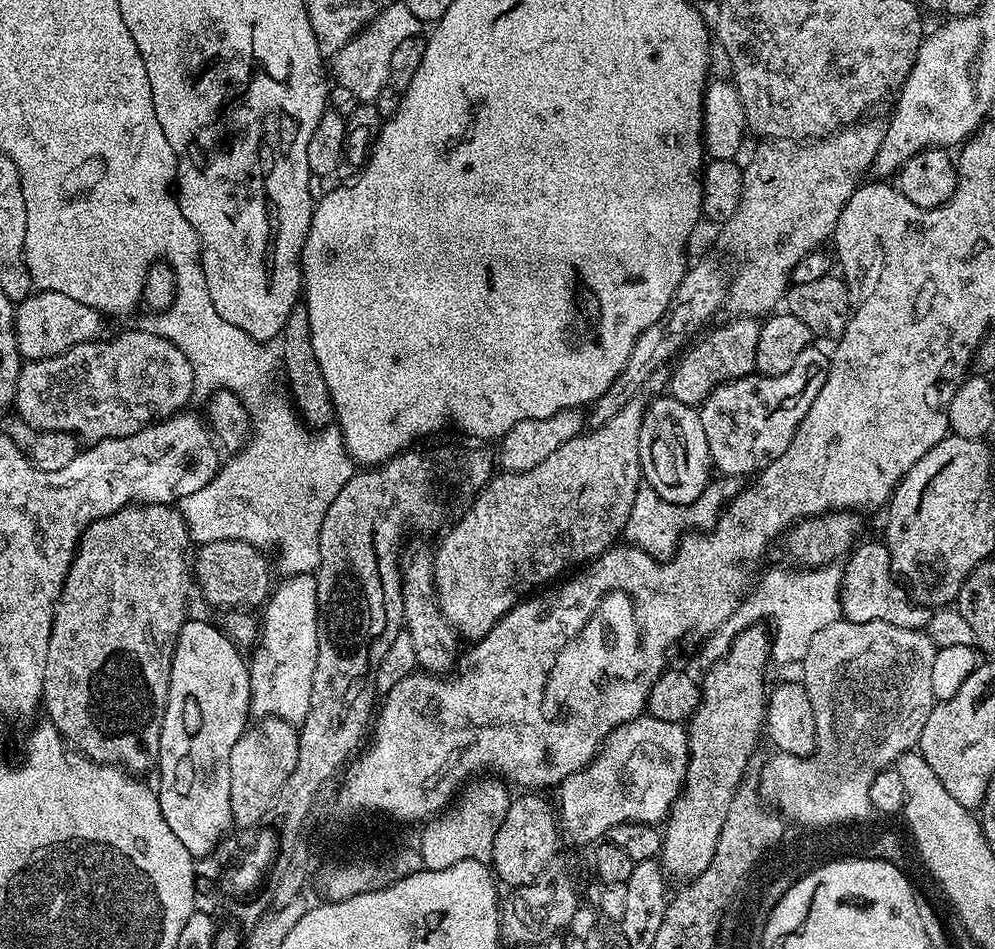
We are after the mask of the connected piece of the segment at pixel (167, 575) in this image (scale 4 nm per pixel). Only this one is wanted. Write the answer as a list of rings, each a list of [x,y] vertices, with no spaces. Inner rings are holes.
[[[130,504],[127,508],[118,510],[109,516],[98,518],[95,522],[84,531],[80,543],[76,549],[76,557],[72,560],[70,570],[64,579],[62,586],[62,594],[56,599],[56,613],[52,619],[52,629],[50,630],[50,638],[48,639],[48,649],[46,650],[46,666],[44,667],[44,698],[43,707],[48,707],[47,719],[56,725],[56,729],[60,731],[61,736],[77,753],[83,754],[90,760],[96,761],[98,764],[114,764],[132,774],[144,774],[140,772],[148,772],[157,767],[160,762],[160,735],[162,734],[162,718],[166,714],[166,702],[168,701],[168,691],[170,690],[170,670],[172,669],[172,659],[174,658],[174,646],[178,634],[182,630],[188,608],[188,595],[191,594],[192,588],[194,592],[194,568],[190,563],[190,548],[188,552],[188,544],[190,545],[190,535],[188,533],[188,524],[184,520],[183,514],[180,513],[179,507],[170,504]]]

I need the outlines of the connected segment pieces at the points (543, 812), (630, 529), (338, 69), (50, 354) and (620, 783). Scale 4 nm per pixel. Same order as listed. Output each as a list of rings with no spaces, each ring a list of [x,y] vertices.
[[[520,794],[506,810],[506,818],[502,818],[502,826],[498,826],[498,838],[494,838],[491,869],[501,885],[508,884],[509,889],[526,886],[538,878],[553,863],[556,856],[556,832],[558,836],[558,820],[554,808],[543,800],[540,794]]]
[[[720,476],[709,480],[706,490],[702,490],[702,494],[698,494],[698,498],[694,498],[694,502],[675,504],[658,498],[658,494],[653,488],[641,486],[634,498],[630,518],[624,527],[623,539],[631,547],[641,548],[658,560],[667,560],[669,556],[676,555],[676,548],[688,533],[697,530],[711,530],[716,525],[716,519],[719,518],[720,513],[739,494],[741,487],[741,481],[737,477]]]
[[[394,2],[389,8],[381,9],[363,25],[355,38],[342,46],[336,56],[331,57],[330,72],[335,83],[347,86],[357,102],[374,102],[378,94],[382,94],[382,90],[389,87],[390,58],[394,55],[394,46],[398,46],[398,42],[406,38],[421,35],[420,28],[422,21],[408,9],[407,3]]]
[[[47,290],[33,291],[32,295],[19,301],[16,309],[16,345],[25,361],[54,358],[76,344],[85,344],[89,336],[94,336],[100,328],[95,312],[66,294]]]
[[[645,714],[622,725],[601,744],[596,757],[586,767],[570,774],[558,786],[558,820],[562,825],[563,835],[565,832],[576,844],[591,845],[607,837],[610,826],[626,822],[656,826],[667,821],[668,811],[684,787],[687,765],[688,734],[683,723],[666,722]]]

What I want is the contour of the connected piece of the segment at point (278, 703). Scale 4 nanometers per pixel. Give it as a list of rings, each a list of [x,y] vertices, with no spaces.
[[[292,574],[289,575],[289,580],[284,580],[273,587],[268,603],[263,605],[262,613],[264,612],[264,620],[258,624],[258,643],[255,645],[254,653],[256,657],[251,657],[248,665],[248,673],[250,674],[250,706],[248,707],[251,719],[259,721],[266,719],[268,716],[277,716],[284,719],[286,722],[299,726],[303,724],[306,714],[310,714],[310,686],[314,686],[314,670],[318,666],[318,602],[316,601],[316,577],[312,574]]]

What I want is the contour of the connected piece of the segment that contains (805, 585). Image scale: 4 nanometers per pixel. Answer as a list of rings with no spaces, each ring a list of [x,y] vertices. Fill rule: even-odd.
[[[836,562],[821,564],[819,567],[791,567],[772,568],[760,582],[758,580],[755,583],[754,590],[749,591],[736,607],[735,614],[718,629],[721,645],[731,644],[732,637],[744,628],[767,622],[772,638],[771,663],[799,665],[814,639],[814,634],[841,619],[840,583],[843,567]]]

